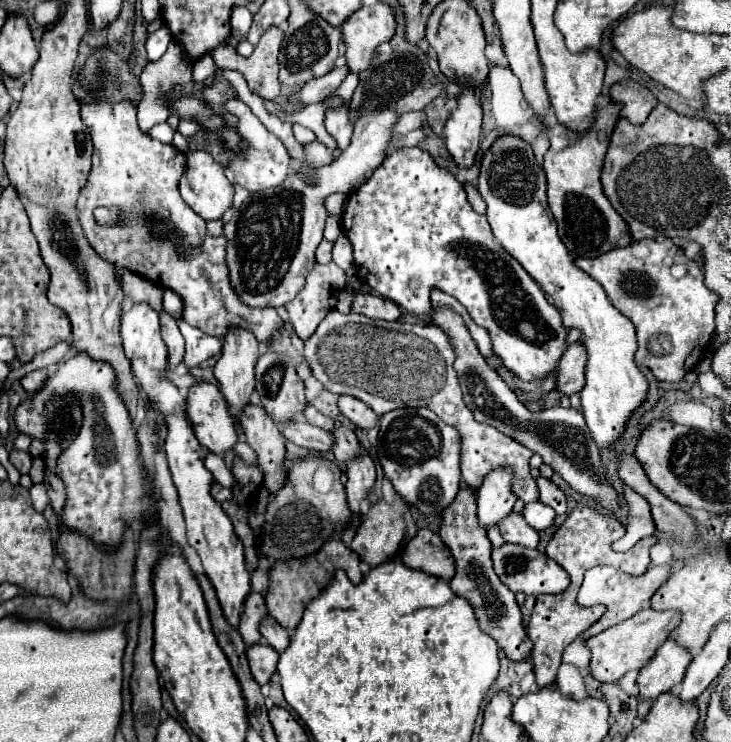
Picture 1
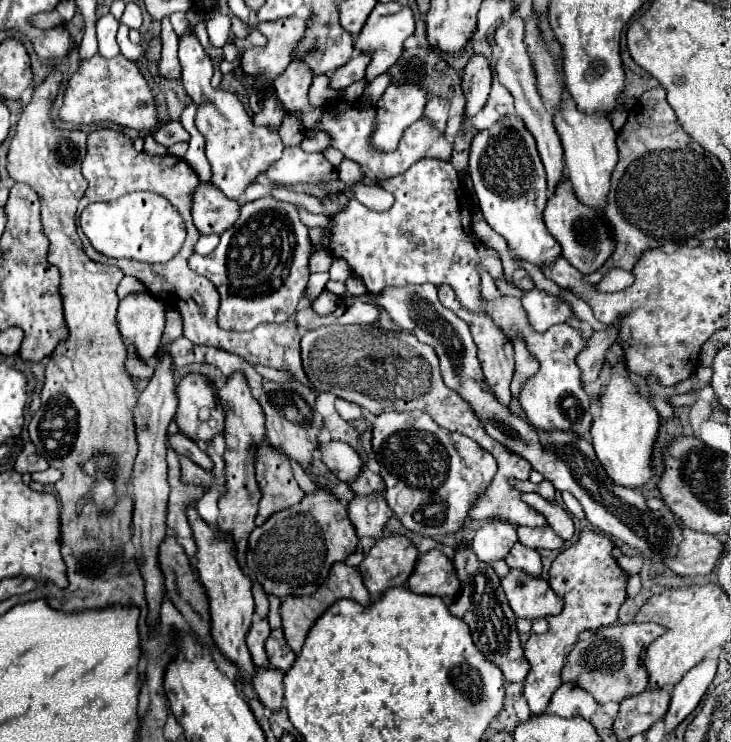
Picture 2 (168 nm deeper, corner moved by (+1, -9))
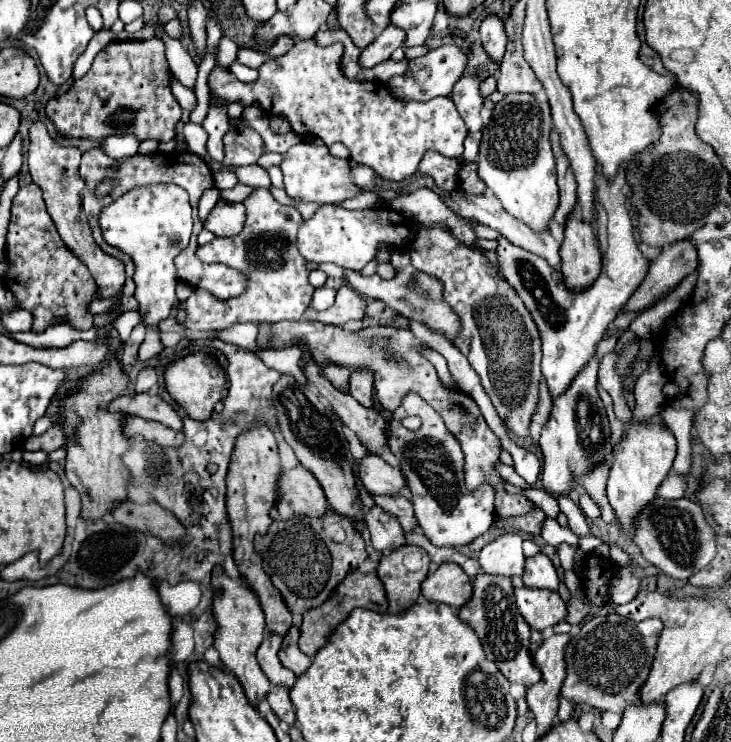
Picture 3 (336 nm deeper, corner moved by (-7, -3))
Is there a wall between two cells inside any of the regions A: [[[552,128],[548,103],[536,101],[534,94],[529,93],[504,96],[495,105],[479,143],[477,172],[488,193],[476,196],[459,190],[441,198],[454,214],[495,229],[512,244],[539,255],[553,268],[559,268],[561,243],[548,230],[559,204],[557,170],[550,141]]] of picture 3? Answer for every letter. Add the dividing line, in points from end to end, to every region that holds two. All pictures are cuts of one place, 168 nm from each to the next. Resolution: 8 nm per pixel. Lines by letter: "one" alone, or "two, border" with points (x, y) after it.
A: two, border (488, 193), (508, 213), (532, 229), (536, 231), (547, 230)

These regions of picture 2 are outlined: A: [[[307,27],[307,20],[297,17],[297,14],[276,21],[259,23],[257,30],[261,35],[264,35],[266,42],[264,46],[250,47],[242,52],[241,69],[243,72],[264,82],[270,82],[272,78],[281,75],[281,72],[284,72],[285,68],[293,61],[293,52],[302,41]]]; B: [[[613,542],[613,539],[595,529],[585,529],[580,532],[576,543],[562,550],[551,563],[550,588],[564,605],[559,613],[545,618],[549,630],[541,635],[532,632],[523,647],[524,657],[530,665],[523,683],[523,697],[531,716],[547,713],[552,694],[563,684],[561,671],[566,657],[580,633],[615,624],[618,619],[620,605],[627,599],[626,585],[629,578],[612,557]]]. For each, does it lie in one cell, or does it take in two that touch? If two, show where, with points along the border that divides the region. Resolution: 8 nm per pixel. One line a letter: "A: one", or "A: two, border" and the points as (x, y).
A: one
B: one

